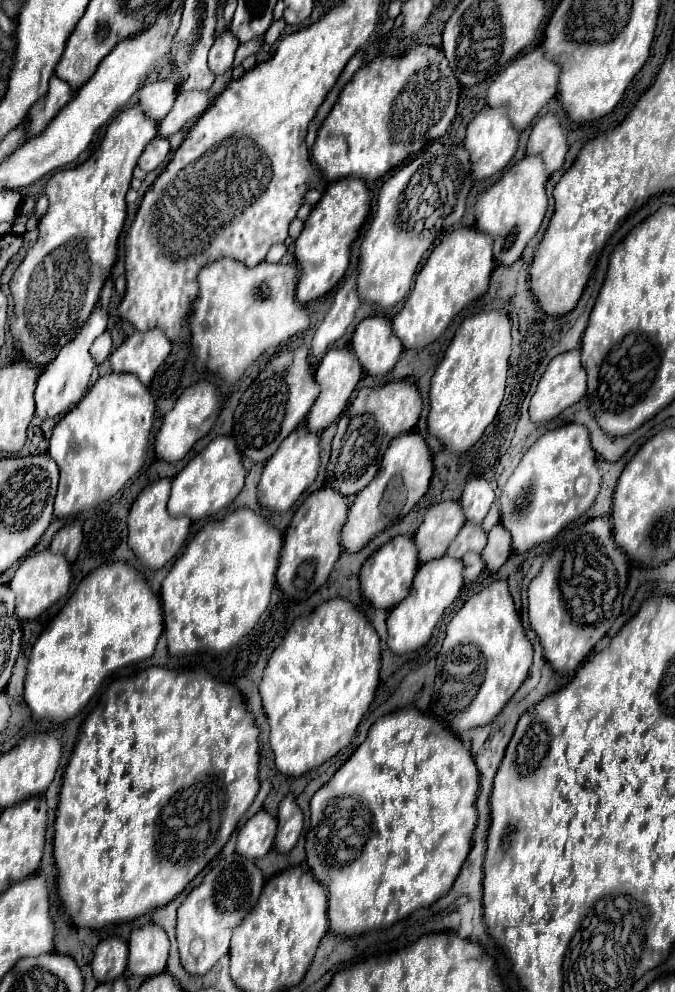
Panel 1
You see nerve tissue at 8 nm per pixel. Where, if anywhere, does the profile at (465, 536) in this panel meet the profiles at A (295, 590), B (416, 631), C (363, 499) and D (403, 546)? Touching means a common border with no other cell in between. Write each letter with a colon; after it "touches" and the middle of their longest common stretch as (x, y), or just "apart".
A: apart
B: touches (453, 557)
C: apart
D: apart

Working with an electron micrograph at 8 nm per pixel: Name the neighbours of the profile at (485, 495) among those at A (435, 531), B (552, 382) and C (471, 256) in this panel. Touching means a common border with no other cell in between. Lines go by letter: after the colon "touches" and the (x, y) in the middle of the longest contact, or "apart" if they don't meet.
A: touches (462, 510)
B: apart
C: apart

